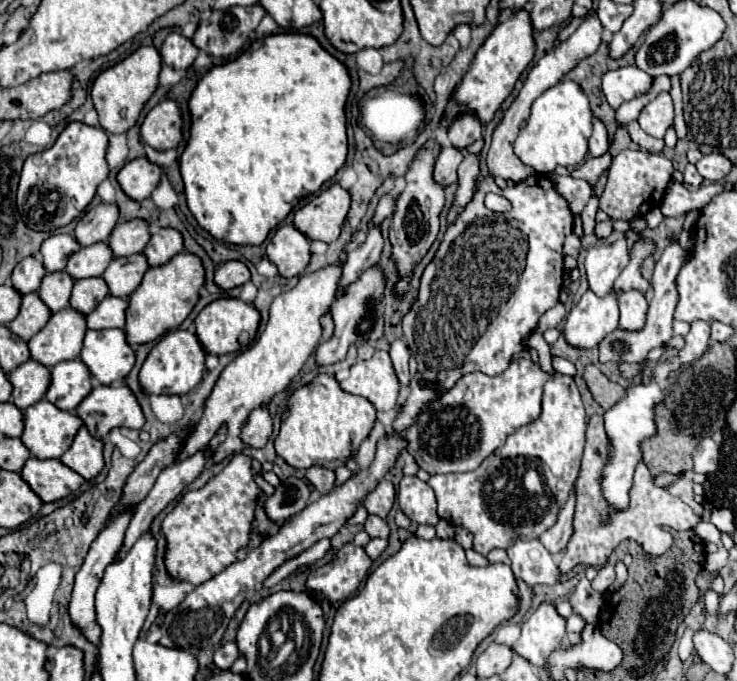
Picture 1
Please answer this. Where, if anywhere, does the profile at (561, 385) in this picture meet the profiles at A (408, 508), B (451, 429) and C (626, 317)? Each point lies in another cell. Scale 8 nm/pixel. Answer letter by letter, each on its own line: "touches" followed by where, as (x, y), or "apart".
A: touches (435, 499)
B: touches (506, 438)
C: apart

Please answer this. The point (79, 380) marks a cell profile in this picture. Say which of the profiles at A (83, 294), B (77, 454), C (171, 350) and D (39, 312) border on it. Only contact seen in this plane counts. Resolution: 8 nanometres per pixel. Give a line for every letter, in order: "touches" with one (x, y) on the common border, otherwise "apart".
A: apart
B: apart
C: apart
D: apart

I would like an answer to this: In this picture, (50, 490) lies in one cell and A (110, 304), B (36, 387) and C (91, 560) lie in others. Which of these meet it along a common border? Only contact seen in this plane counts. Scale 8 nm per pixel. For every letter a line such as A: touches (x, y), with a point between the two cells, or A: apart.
A: apart
B: apart
C: apart

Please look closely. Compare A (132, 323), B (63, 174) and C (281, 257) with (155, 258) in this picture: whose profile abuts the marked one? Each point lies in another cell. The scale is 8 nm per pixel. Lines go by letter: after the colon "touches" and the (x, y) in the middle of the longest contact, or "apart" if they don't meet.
A: touches (166, 262)
B: apart
C: apart

